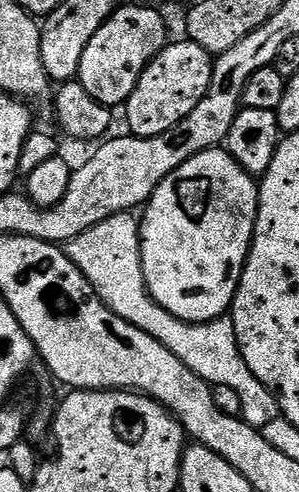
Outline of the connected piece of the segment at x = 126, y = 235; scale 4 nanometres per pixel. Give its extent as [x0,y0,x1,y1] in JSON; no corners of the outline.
[64,213,279,427]

